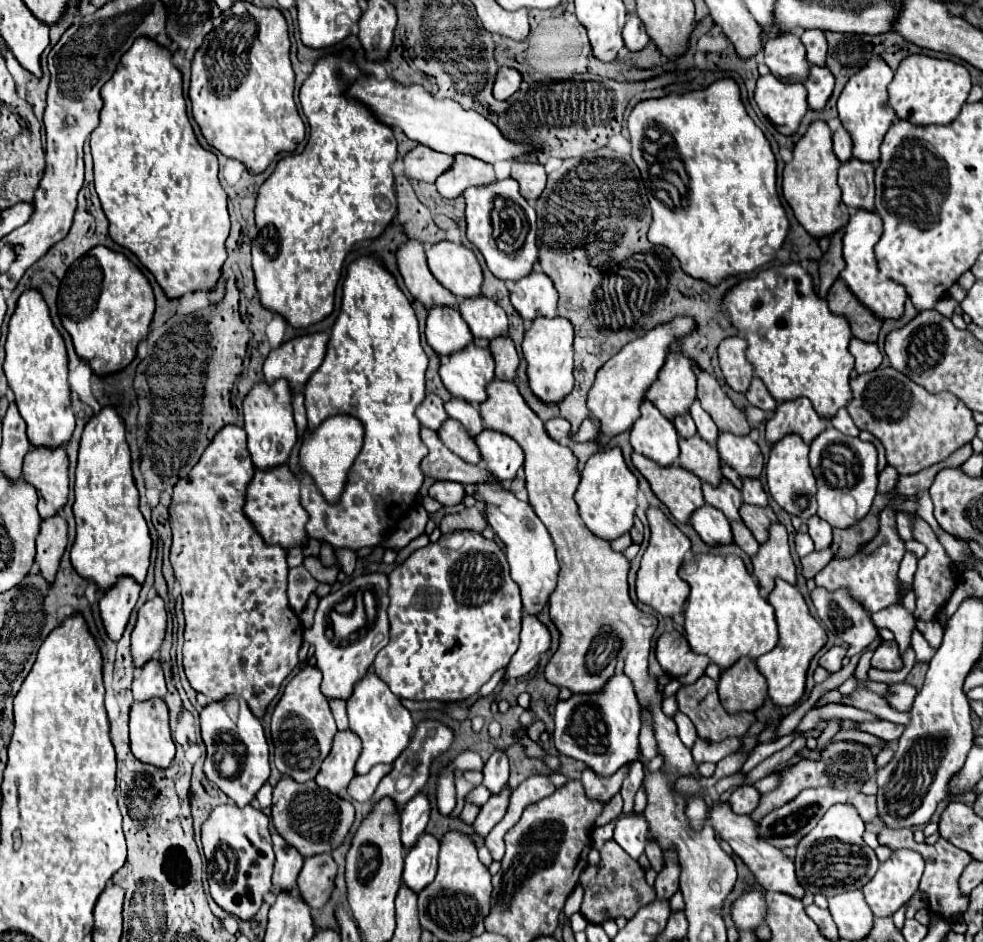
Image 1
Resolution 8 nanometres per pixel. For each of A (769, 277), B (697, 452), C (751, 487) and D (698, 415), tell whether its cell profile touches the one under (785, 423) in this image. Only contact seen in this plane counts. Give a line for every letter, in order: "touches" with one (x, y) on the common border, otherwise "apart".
A: touches (812, 406)
B: apart
C: apart
D: apart

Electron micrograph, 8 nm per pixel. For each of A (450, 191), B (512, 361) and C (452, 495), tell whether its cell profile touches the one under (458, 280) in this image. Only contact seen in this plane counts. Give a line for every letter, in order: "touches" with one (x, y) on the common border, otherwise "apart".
A: apart
B: apart
C: apart

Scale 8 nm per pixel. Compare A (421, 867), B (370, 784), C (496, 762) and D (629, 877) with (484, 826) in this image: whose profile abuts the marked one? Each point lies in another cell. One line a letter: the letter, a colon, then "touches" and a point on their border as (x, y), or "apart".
A: apart
B: apart
C: touches (500, 791)
D: apart

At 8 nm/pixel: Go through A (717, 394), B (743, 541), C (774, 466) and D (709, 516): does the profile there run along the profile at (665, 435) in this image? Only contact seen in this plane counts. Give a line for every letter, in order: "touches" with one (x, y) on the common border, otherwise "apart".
A: apart
B: apart
C: apart
D: apart

